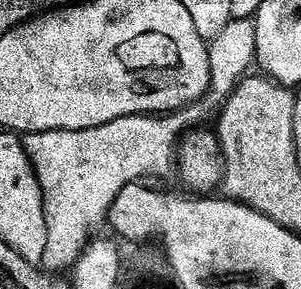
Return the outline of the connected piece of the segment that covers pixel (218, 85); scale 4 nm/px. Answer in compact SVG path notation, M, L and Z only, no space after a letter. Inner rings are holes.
M233 19L209 46L211 81L203 99L183 111L148 117L144 123L144 143L132 143L132 119L119 119L89 131L47 131L23 136L24 151L42 189L46 213L46 253L42 267L48 273L71 272L80 255L100 226L105 226L112 202L131 183L164 179L177 170L176 157L181 138L215 116L240 86L246 72L255 64L257 33L255 22Z

